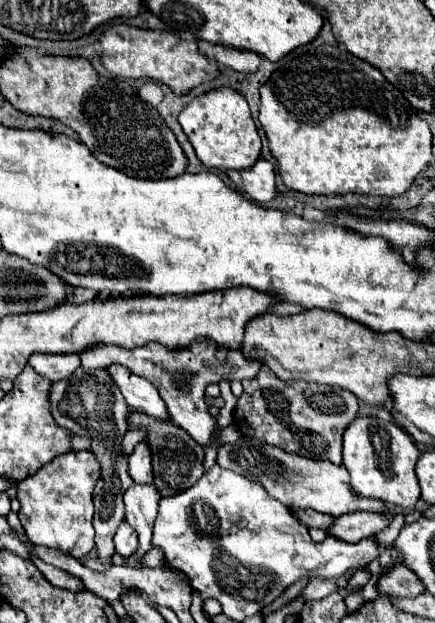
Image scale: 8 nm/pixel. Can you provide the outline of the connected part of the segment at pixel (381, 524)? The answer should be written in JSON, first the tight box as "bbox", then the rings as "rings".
{"bbox":[328,511,390,543],"rings":[[[356,511],[356,513],[348,513],[344,517],[338,517],[336,523],[328,529],[328,533],[332,533],[334,537],[338,537],[342,541],[358,543],[366,537],[376,537],[388,525],[390,525],[390,521],[384,513]]]}

